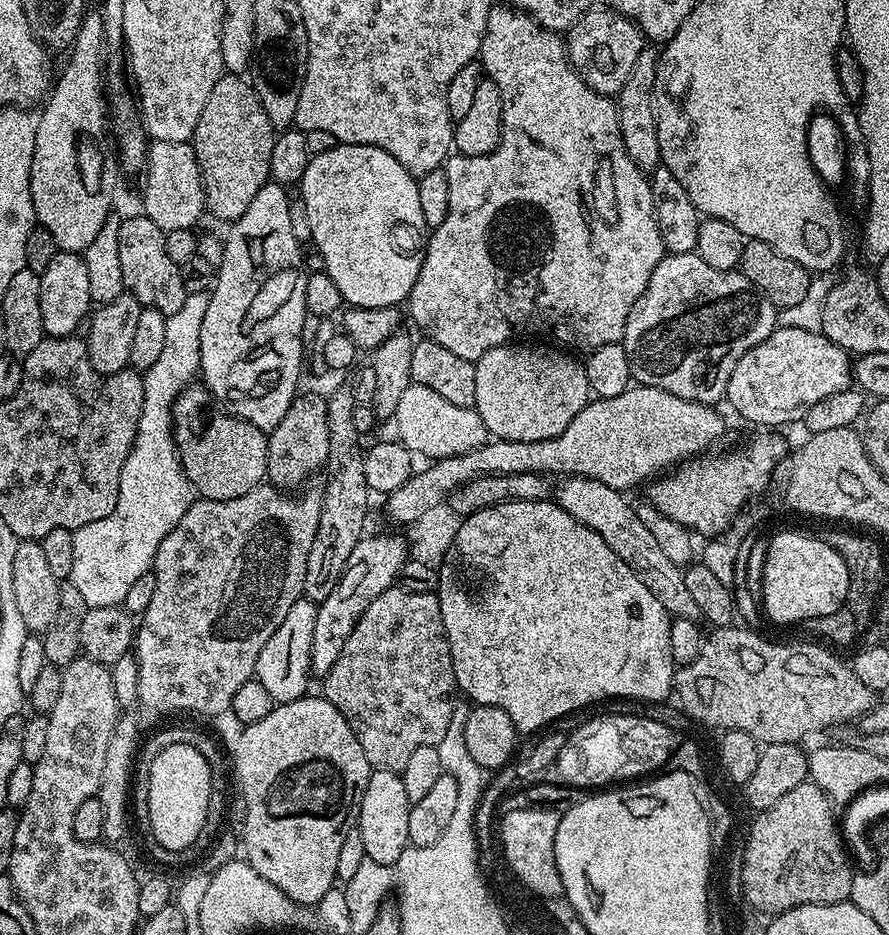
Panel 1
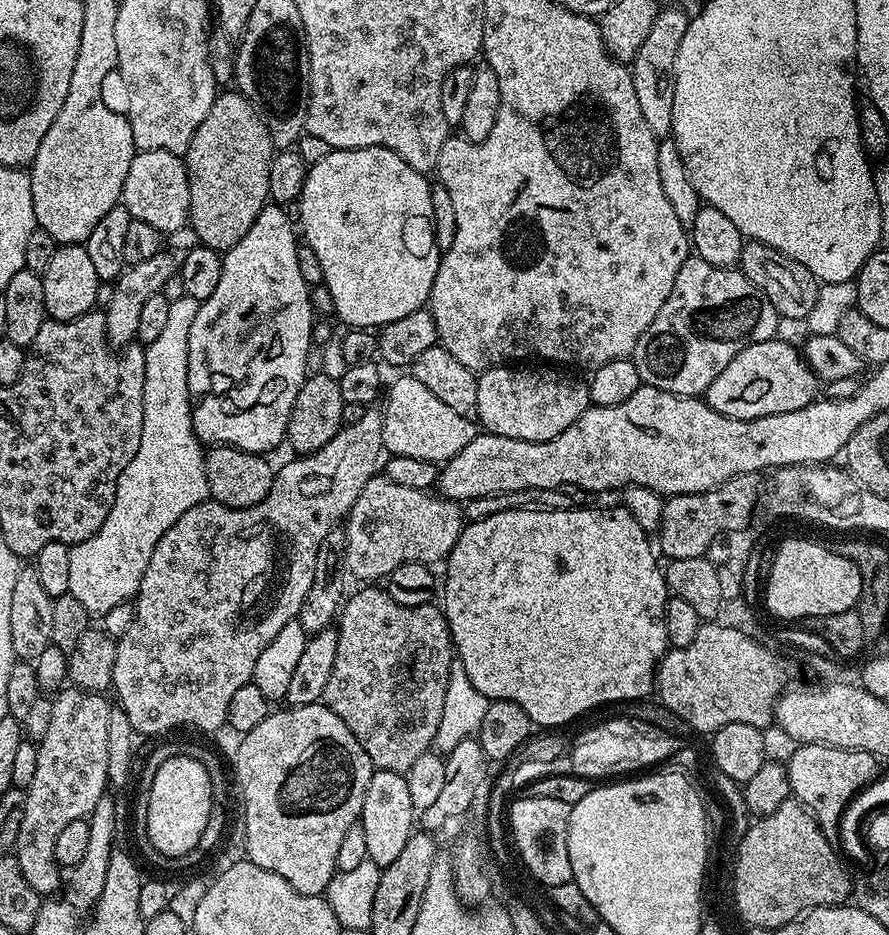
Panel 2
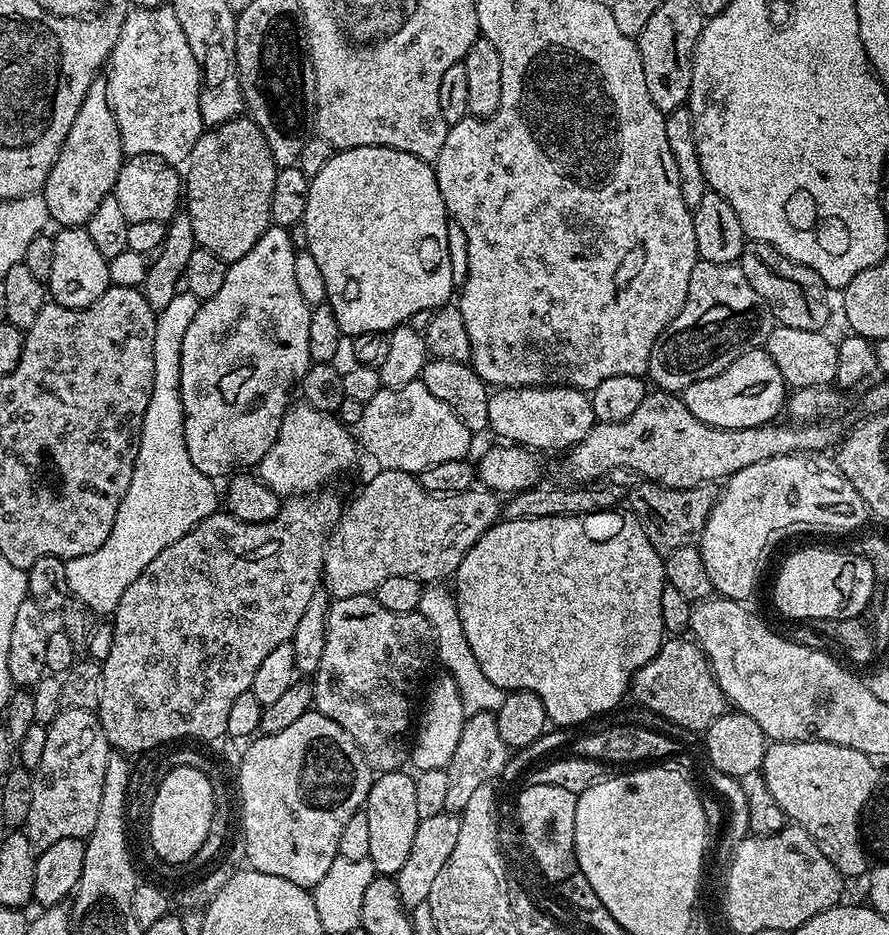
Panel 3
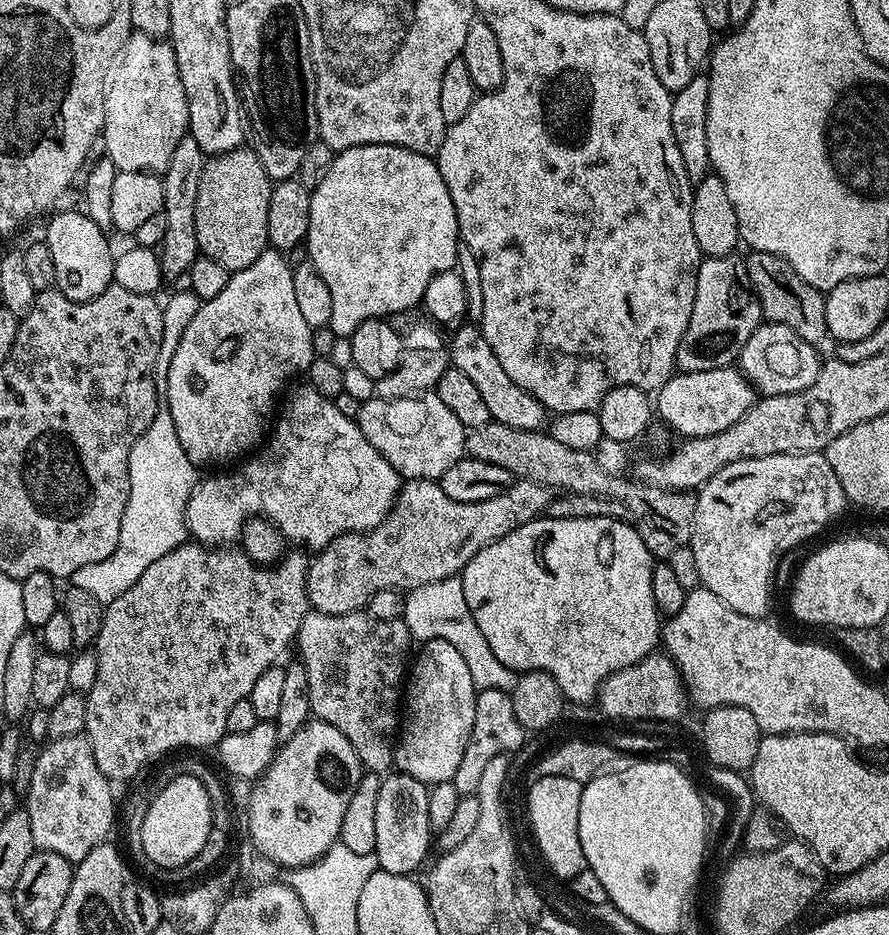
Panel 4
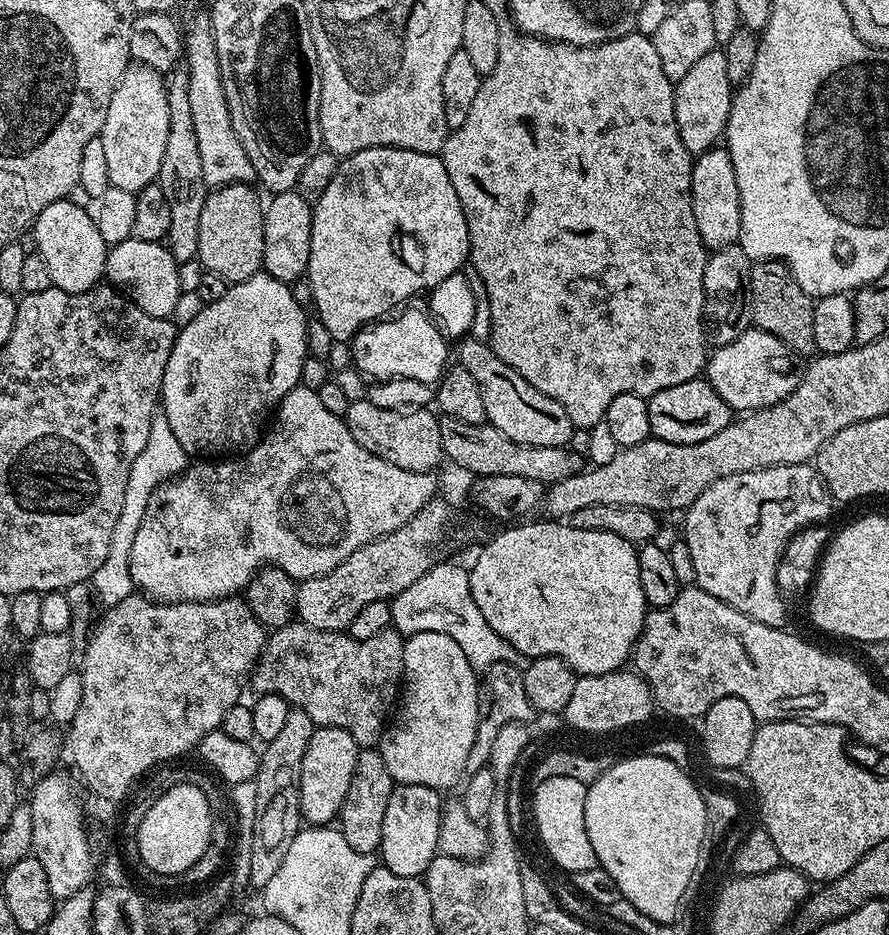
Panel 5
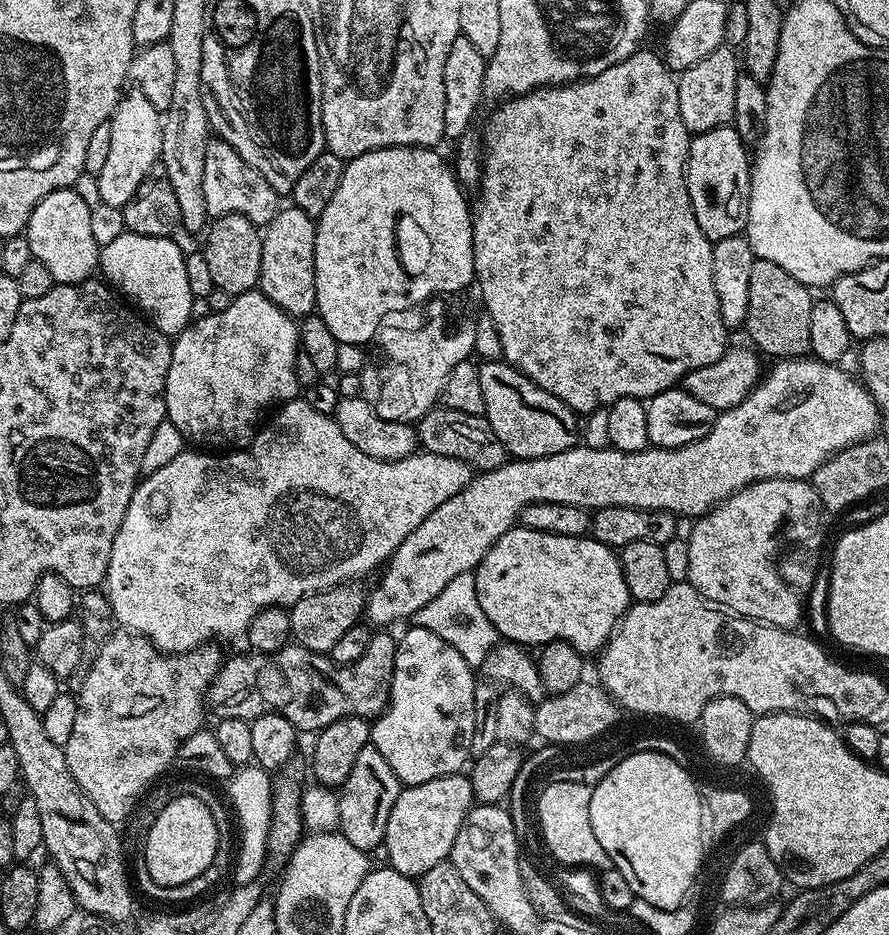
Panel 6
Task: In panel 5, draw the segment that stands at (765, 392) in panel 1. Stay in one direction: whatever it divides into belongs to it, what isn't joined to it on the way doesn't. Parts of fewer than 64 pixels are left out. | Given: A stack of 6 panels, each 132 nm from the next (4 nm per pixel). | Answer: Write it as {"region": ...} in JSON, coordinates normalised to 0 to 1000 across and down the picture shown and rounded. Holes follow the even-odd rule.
{"region":[[[792,404],[767,409],[767,413],[754,413],[754,417],[740,417],[740,421],[728,425],[728,430],[733,466],[759,475],[791,473],[802,464],[808,464],[808,460],[816,458],[826,448],[823,437],[812,430],[812,426]]]}

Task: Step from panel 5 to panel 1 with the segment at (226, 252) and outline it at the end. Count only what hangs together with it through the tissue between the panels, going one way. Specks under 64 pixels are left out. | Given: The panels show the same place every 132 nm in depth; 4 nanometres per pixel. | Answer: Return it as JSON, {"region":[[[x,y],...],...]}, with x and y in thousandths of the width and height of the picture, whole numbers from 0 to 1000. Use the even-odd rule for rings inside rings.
{"region":[[[252,78],[223,126],[214,151],[223,169],[225,189],[229,196],[229,220],[247,235],[260,237],[277,229],[286,207],[304,193],[304,160],[310,138],[285,96],[282,87],[269,78]]]}

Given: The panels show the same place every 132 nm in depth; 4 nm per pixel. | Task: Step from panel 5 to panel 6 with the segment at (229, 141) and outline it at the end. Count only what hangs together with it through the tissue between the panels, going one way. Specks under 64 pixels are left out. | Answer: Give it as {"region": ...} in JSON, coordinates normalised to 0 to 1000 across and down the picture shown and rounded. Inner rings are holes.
{"region":[[[251,148],[235,149],[232,156],[227,207],[232,207],[235,232],[271,231],[289,242],[300,242],[317,221],[316,211],[306,202],[304,195],[299,195],[299,190],[295,190],[295,186],[277,174],[272,165],[268,165],[268,160]]]}

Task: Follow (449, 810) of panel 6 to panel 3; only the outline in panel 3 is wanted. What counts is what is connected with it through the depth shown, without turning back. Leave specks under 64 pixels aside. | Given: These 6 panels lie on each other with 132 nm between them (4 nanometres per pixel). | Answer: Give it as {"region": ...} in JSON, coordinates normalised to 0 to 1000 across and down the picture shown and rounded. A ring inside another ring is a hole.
{"region":[[[458,825],[429,826],[420,833],[414,847],[412,867],[416,875],[416,913],[424,934],[429,937],[444,938],[461,914],[461,904],[466,902],[466,891],[470,888],[470,862],[466,846],[467,829]]]}

